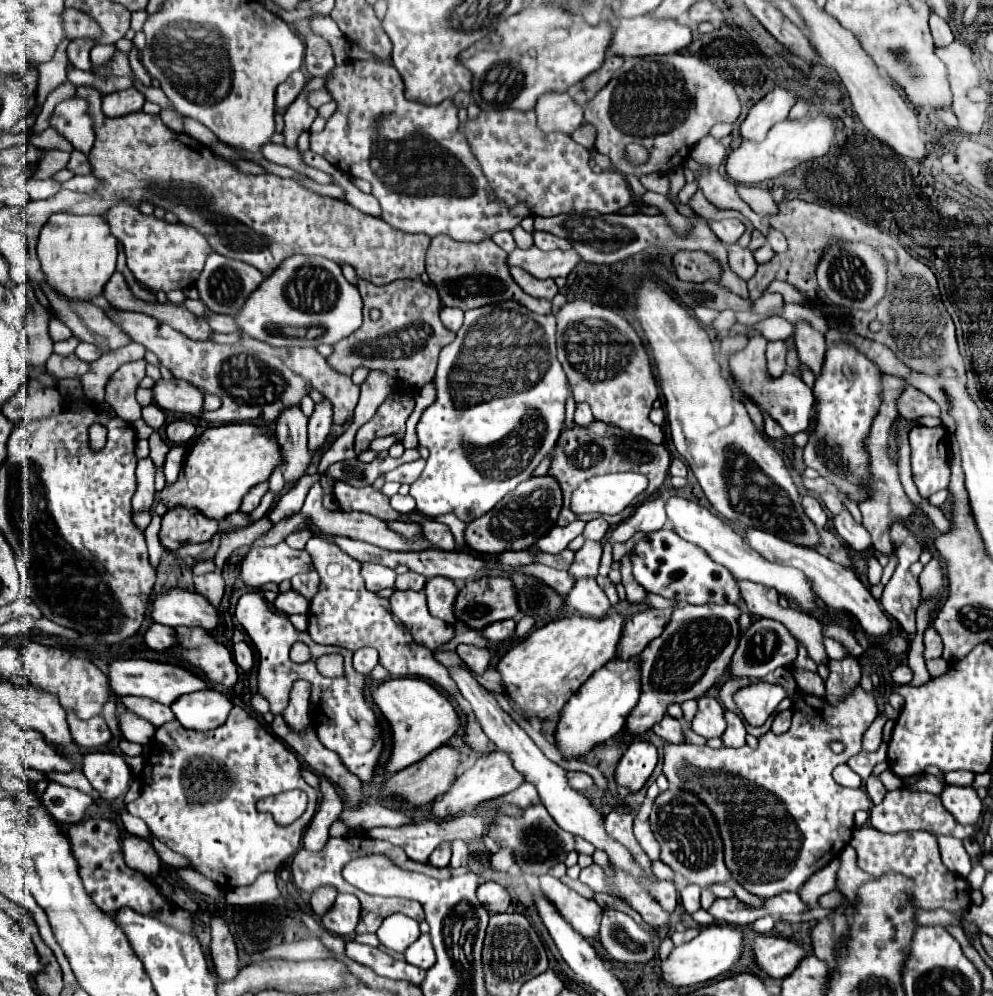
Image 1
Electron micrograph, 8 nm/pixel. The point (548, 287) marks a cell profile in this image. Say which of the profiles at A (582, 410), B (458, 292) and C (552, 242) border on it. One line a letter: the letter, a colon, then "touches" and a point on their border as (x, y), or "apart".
A: apart
B: touches (523, 289)
C: apart

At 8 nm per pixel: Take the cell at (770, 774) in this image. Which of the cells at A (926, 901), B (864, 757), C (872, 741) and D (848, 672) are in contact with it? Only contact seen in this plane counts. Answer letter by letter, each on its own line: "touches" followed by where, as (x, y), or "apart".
A: touches (851, 834)
B: touches (854, 755)
C: touches (862, 740)
D: touches (840, 701)

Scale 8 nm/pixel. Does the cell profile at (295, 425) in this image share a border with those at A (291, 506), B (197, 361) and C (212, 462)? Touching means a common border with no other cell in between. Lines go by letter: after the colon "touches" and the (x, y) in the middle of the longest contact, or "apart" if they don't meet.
A: touches (297, 482)
B: touches (282, 413)
C: touches (280, 454)

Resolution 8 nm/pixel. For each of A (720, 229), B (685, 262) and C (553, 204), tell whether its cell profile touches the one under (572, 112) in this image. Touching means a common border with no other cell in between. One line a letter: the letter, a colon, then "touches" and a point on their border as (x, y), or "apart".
A: apart
B: apart
C: touches (544, 131)

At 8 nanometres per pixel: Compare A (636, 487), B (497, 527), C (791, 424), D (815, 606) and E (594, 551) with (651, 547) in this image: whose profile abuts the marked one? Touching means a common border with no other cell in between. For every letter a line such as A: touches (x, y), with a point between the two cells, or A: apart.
A: apart
B: apart
C: apart
D: touches (705, 551)
E: apart

